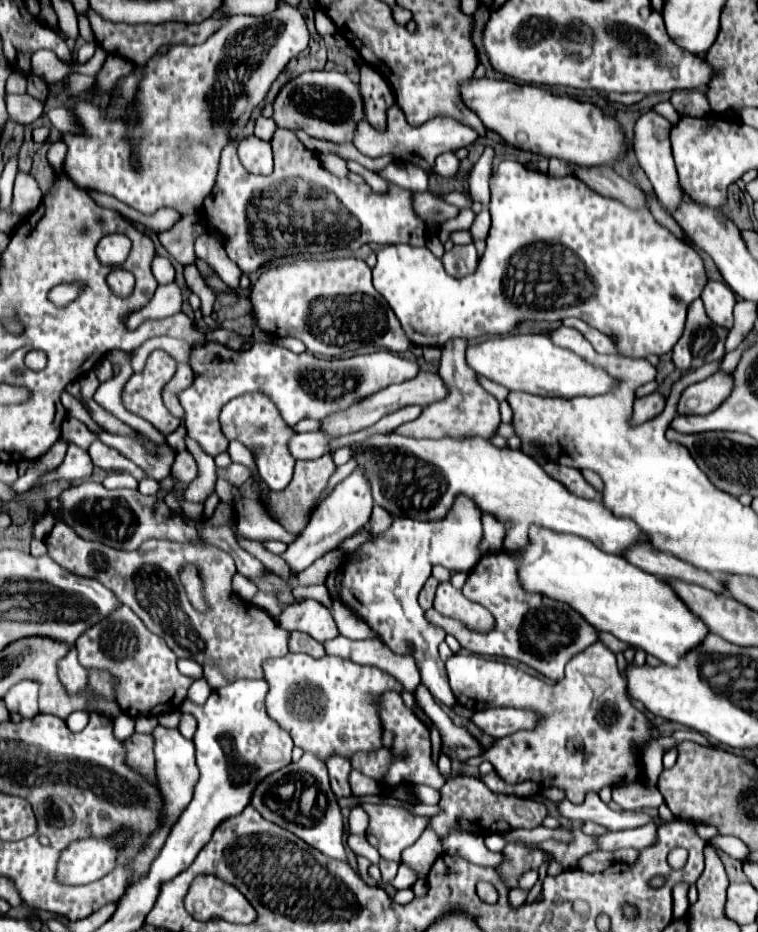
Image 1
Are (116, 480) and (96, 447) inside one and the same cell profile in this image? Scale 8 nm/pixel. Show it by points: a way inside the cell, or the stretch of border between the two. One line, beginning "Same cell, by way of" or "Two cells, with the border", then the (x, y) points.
Two cells, with the border (109, 474), (112, 471), (128, 472), (130, 475), (133, 475), (138, 481)

